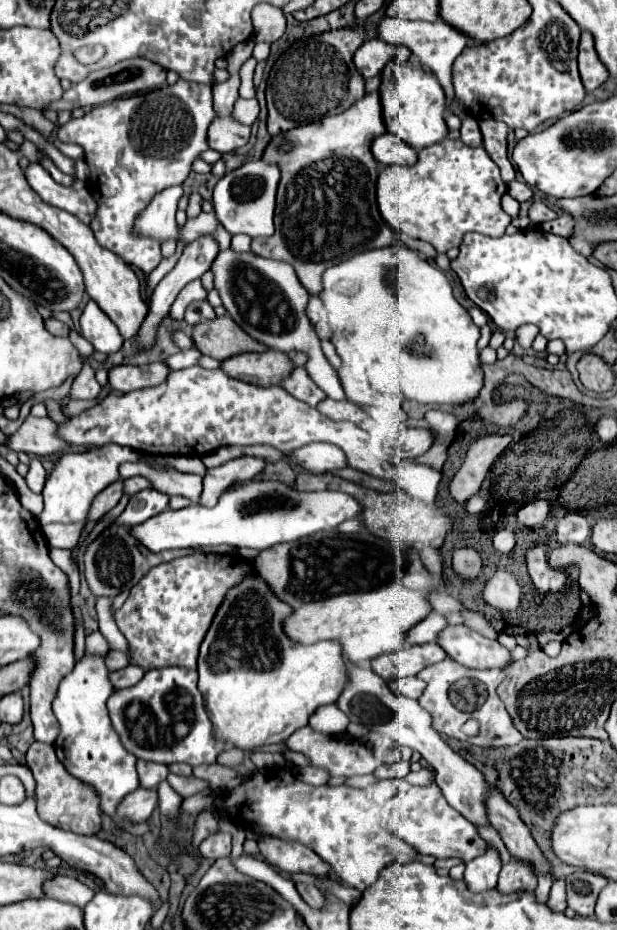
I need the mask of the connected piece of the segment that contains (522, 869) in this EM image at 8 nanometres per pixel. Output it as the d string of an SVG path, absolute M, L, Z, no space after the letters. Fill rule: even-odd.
M511 857L507 865L503 865L499 873L497 889L501 893L513 893L519 889L535 889L537 887L537 871L527 861Z

